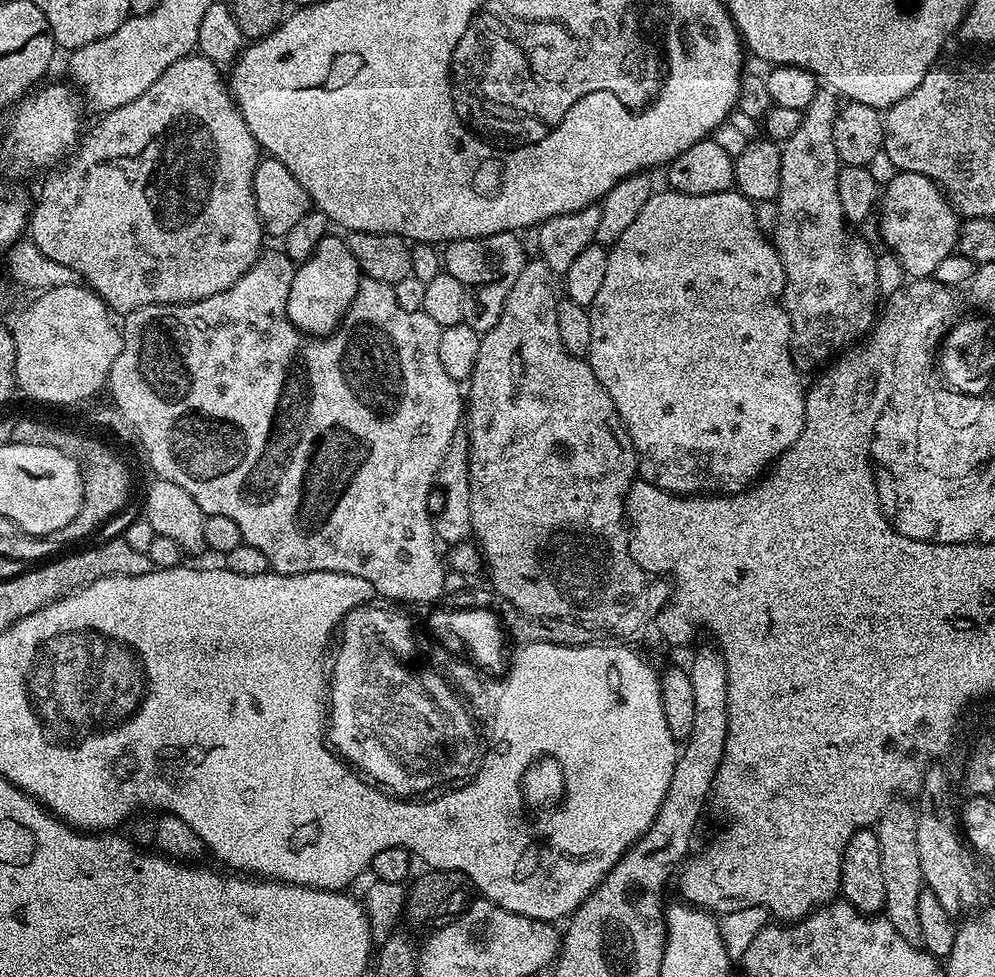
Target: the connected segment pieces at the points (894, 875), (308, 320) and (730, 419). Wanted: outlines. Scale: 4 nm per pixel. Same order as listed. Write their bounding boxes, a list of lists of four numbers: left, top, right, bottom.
[[874,799,925,942],[286,234,361,336],[587,190,805,494]]

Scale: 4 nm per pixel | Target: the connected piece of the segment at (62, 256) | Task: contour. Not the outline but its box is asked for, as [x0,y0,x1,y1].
[27,54,266,314]

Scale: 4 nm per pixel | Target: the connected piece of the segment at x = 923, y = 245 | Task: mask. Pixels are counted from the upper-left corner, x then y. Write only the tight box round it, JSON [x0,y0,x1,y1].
[878,171,961,277]

